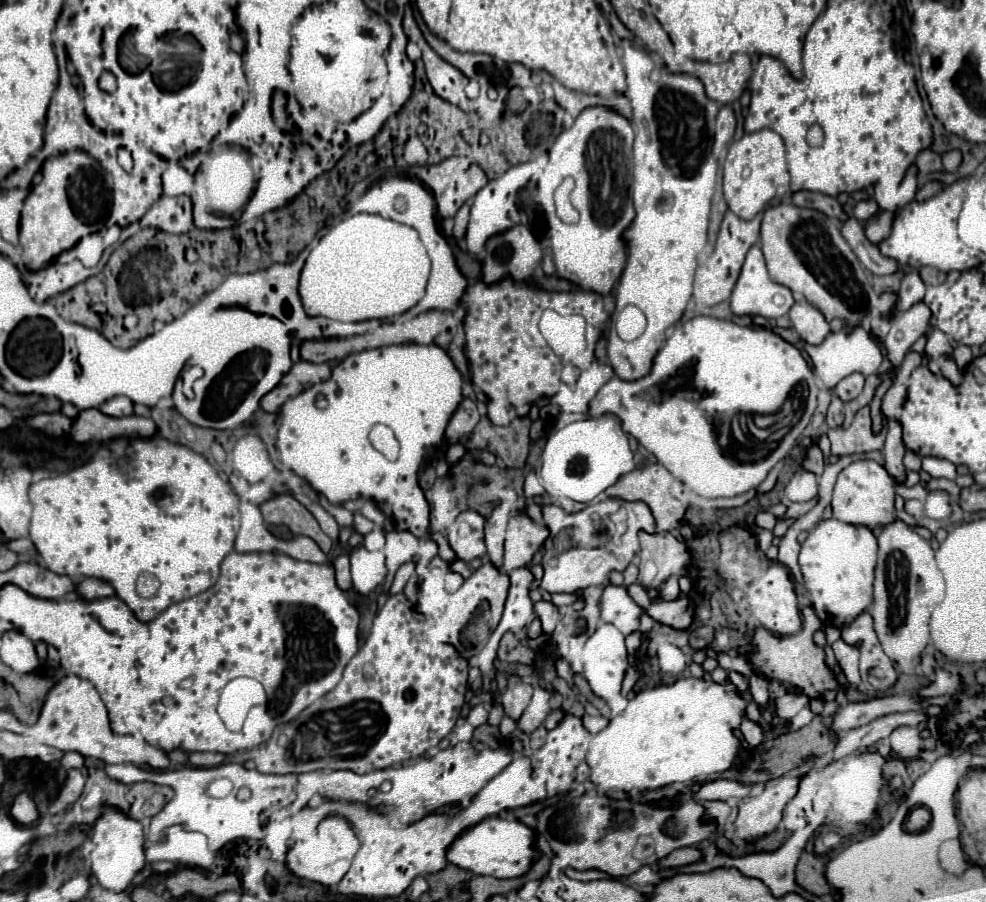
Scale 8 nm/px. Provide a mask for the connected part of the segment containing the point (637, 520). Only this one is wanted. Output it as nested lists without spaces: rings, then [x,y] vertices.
[[[622,502],[624,506],[628,506],[628,518],[626,518],[626,526],[628,532],[636,536],[638,530],[646,530],[646,532],[654,532],[654,518],[650,508],[644,502]]]

